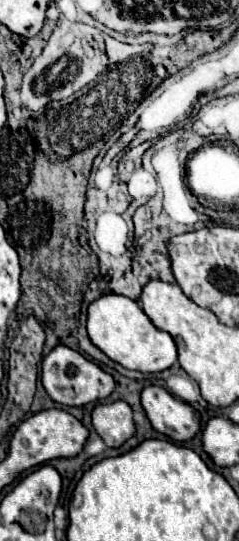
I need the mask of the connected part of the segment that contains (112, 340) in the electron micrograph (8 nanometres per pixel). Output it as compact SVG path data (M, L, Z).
M103 294L91 302L87 308L87 332L91 342L123 368L139 372L161 372L177 362L177 348L173 338L167 332L157 330L139 304L127 296Z

